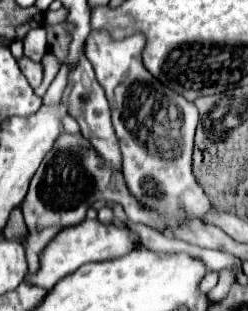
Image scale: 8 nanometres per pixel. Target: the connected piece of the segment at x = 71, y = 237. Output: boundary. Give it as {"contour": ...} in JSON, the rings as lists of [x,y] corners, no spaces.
{"contour":[[[83,220],[75,226],[63,228],[63,232],[59,232],[51,240],[51,244],[47,244],[47,248],[43,248],[43,252],[39,256],[39,270],[35,274],[27,274],[25,280],[33,286],[51,290],[57,284],[57,280],[61,280],[63,276],[75,272],[83,264],[103,262],[103,260],[113,260],[113,258],[125,256],[127,252],[131,252],[135,248],[135,244],[139,244],[139,238],[137,238],[135,232],[131,232],[127,228],[103,226],[97,220]]]}

